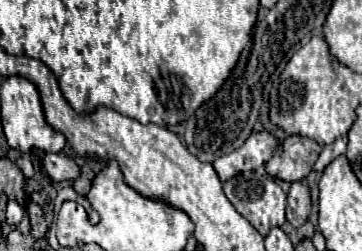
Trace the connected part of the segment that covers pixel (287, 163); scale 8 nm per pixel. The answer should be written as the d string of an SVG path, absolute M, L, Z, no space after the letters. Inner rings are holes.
M288 136L280 144L280 154L274 154L266 164L266 172L272 178L284 182L298 182L306 178L316 162L316 150L320 154L322 146L306 136Z

